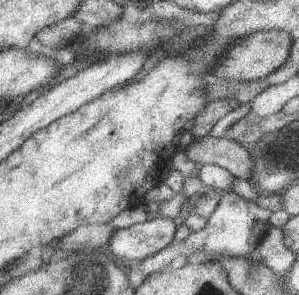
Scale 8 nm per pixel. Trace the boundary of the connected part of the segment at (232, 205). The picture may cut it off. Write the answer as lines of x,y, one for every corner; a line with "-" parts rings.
234,192
220,194
214,211
207,217
202,229
190,232
182,241
173,242
162,249
166,263
176,255
192,255
192,253
230,253
234,257
246,257
255,252
255,247
266,233
270,224
268,217
271,211
256,205
253,200
246,200

